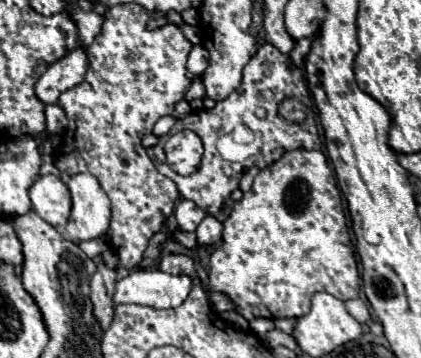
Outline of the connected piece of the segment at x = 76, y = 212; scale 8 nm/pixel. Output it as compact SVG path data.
M77 173L69 179L67 187L73 197L73 207L63 237L79 243L105 235L111 219L111 203L97 177L91 173Z

